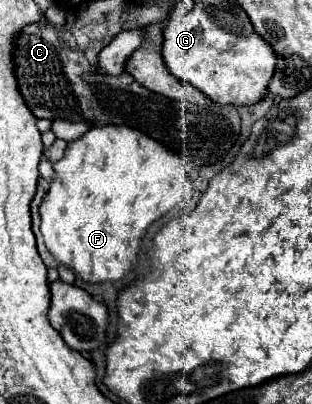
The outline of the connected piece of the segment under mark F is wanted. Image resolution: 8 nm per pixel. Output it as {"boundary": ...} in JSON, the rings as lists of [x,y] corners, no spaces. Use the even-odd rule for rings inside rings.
{"boundary":[[[109,123],[103,127],[91,127],[79,139],[69,141],[65,155],[53,163],[53,179],[39,205],[45,245],[57,257],[57,261],[61,261],[73,273],[79,273],[85,283],[119,281],[133,269],[131,263],[137,259],[137,249],[145,229],[165,213],[179,209],[187,197],[185,189],[189,189],[189,195],[193,195],[191,179],[185,173],[185,161],[157,139],[127,125]]]}

